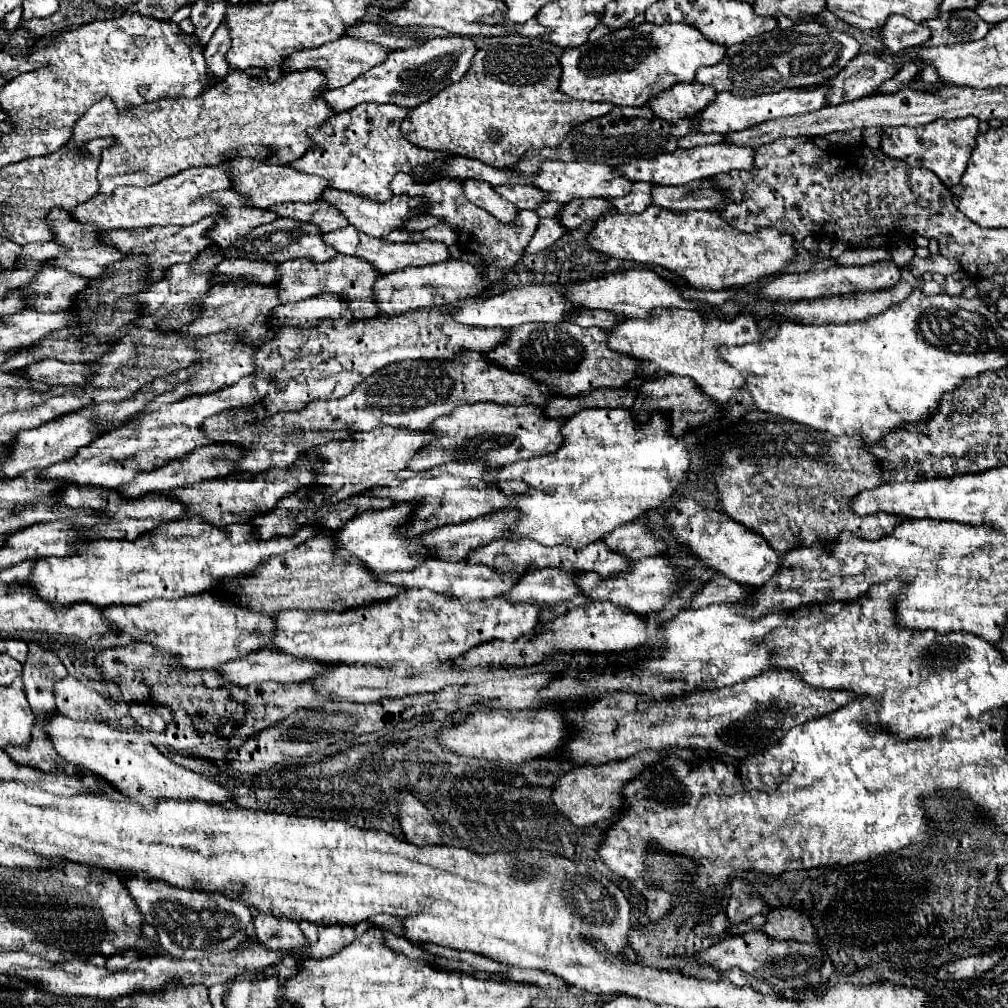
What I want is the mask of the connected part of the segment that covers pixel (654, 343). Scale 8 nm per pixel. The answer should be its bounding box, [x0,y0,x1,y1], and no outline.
[608,310,762,404]

